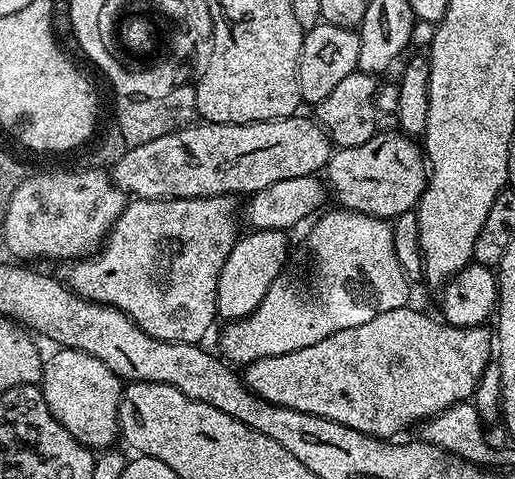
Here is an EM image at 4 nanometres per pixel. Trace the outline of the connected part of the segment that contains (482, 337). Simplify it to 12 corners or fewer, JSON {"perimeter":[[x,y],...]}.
{"perimeter":[[411,308],[257,359],[274,405],[398,438],[474,398],[493,333]]}

